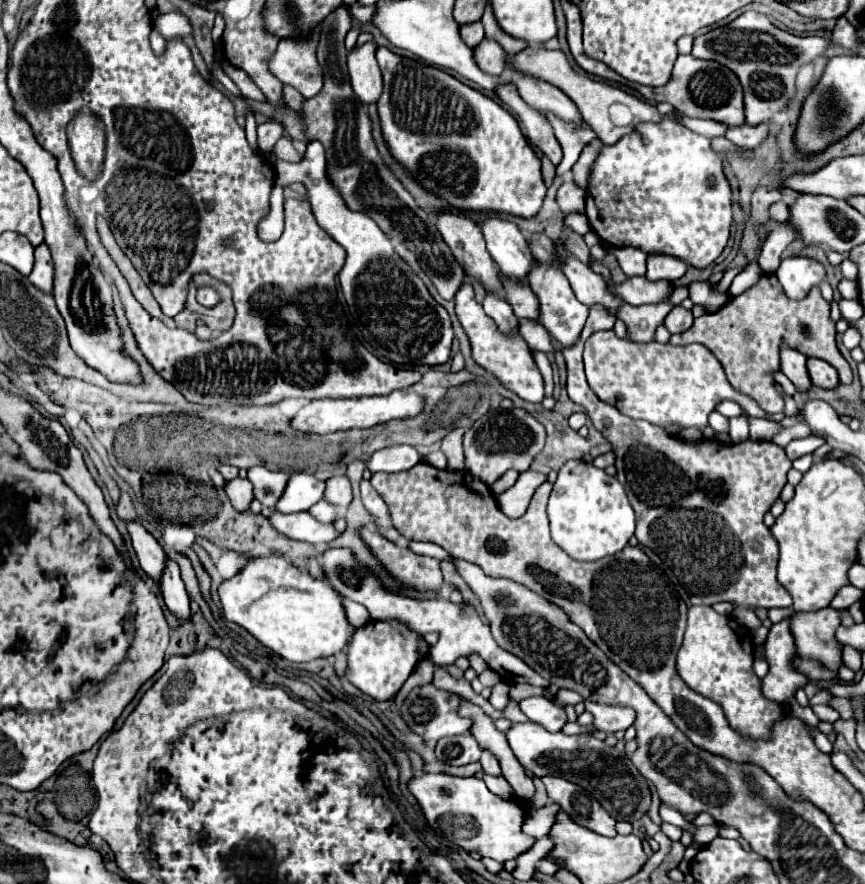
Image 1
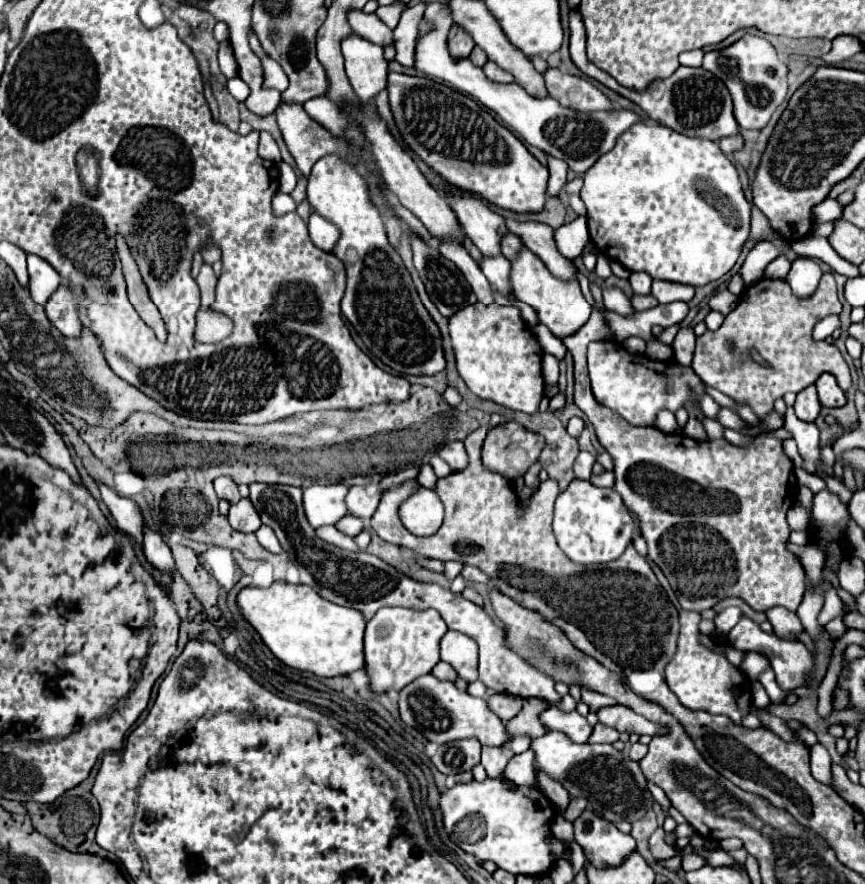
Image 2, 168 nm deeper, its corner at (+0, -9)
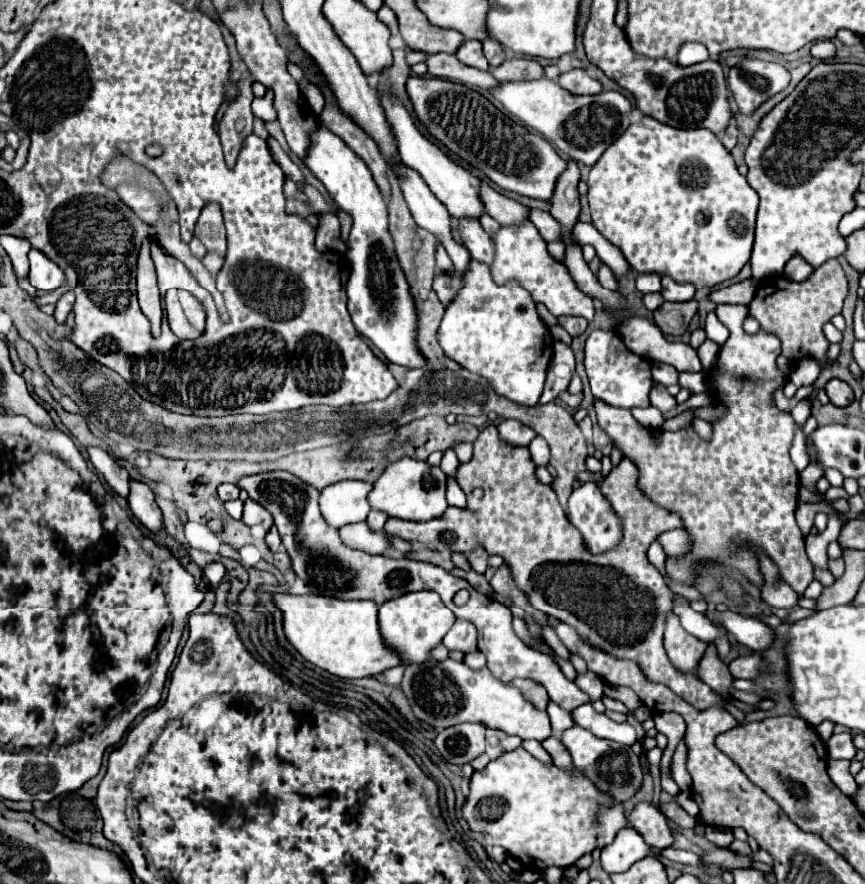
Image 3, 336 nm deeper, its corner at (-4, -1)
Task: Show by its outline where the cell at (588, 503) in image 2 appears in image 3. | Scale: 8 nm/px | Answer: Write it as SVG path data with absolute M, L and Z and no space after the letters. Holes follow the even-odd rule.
M593 481L573 489L569 497L569 521L579 529L587 549L593 553L607 551L621 541L621 523Z

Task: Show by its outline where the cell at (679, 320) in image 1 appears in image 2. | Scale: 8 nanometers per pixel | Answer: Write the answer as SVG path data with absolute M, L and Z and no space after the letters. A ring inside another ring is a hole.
M681 327L673 339L673 359L677 363L691 363L691 353L695 349L695 333L693 327Z

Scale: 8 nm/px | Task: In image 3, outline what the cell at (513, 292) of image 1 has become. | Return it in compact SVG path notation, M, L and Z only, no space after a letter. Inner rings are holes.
M471 217L459 219L459 235L461 235L461 243L467 247L471 259L491 265L495 249L491 247L491 237L483 231L483 227L479 225L477 219L471 219Z

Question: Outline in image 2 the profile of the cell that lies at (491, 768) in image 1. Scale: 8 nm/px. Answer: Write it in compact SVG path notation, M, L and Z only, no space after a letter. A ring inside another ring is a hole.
M483 747L481 753L481 765L487 771L487 777L501 777L507 763L511 761L515 753L511 749L501 749L501 747Z

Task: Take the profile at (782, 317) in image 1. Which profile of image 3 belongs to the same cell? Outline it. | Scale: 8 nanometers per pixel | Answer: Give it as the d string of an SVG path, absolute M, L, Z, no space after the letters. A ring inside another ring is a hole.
M829 259L819 269L815 269L815 273L803 283L789 281L783 275L759 281L759 289L749 305L749 313L761 323L765 331L771 331L781 339L783 355L787 359L797 361L801 357L813 357L821 367L825 367L823 359L829 343L821 329L833 315L841 313L845 295L847 295L847 277L839 261Z

